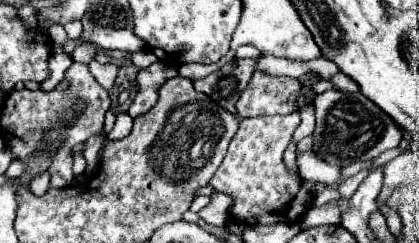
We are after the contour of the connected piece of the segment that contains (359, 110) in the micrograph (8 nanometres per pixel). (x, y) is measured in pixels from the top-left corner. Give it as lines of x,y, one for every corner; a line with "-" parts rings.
328,90
314,98
316,108
316,130
312,134
316,154
338,166
348,166
358,160
370,160
382,152
396,148
402,140
400,126
374,102
370,102
362,92
340,92

